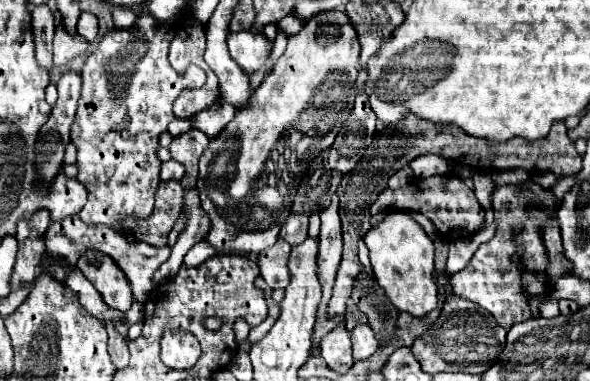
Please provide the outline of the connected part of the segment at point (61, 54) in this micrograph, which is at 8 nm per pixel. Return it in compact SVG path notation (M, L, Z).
M57 25L57 31L55 31L55 41L53 41L53 59L55 59L55 65L65 65L69 61L73 61L75 57L87 53L89 49L89 43L81 37L81 35L67 35L63 25Z

